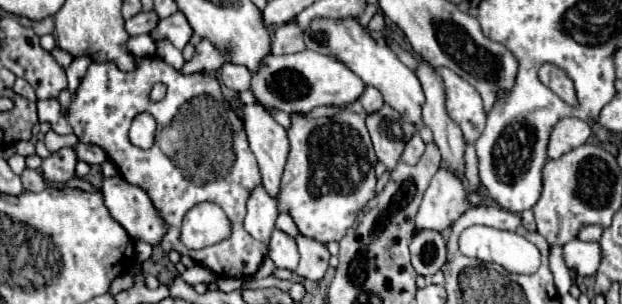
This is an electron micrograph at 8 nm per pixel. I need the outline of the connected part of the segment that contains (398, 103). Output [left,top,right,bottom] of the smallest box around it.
[303,18,425,124]

